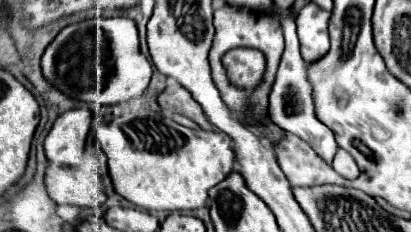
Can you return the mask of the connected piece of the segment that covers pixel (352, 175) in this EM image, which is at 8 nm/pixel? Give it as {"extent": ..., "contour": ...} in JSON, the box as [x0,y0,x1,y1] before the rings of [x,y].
{"extent":[331,148,359,180],"contour":[[[339,148],[339,152],[335,154],[331,166],[333,166],[333,170],[335,170],[337,174],[341,174],[341,176],[347,178],[347,180],[355,180],[355,178],[359,176],[359,168],[357,168],[355,160],[353,160],[343,148]]]}

